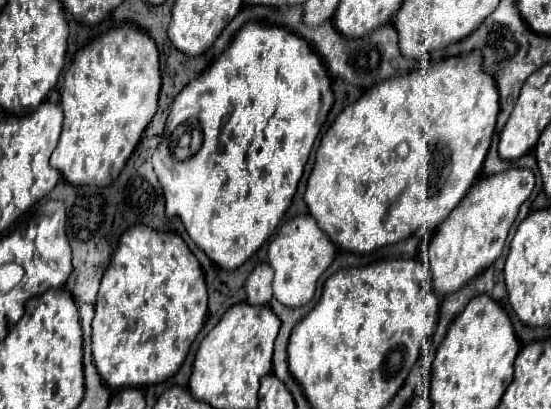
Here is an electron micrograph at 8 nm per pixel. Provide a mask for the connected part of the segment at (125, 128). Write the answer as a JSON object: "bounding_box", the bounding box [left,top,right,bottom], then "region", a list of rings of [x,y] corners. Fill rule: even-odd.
{"bounding_box":[50,24,160,184],"region":[[[122,24],[80,48],[64,72],[60,104],[64,110],[64,128],[50,166],[62,172],[70,184],[110,184],[118,178],[132,150],[140,142],[148,122],[156,114],[160,94],[160,58],[156,42],[134,24]]]}

